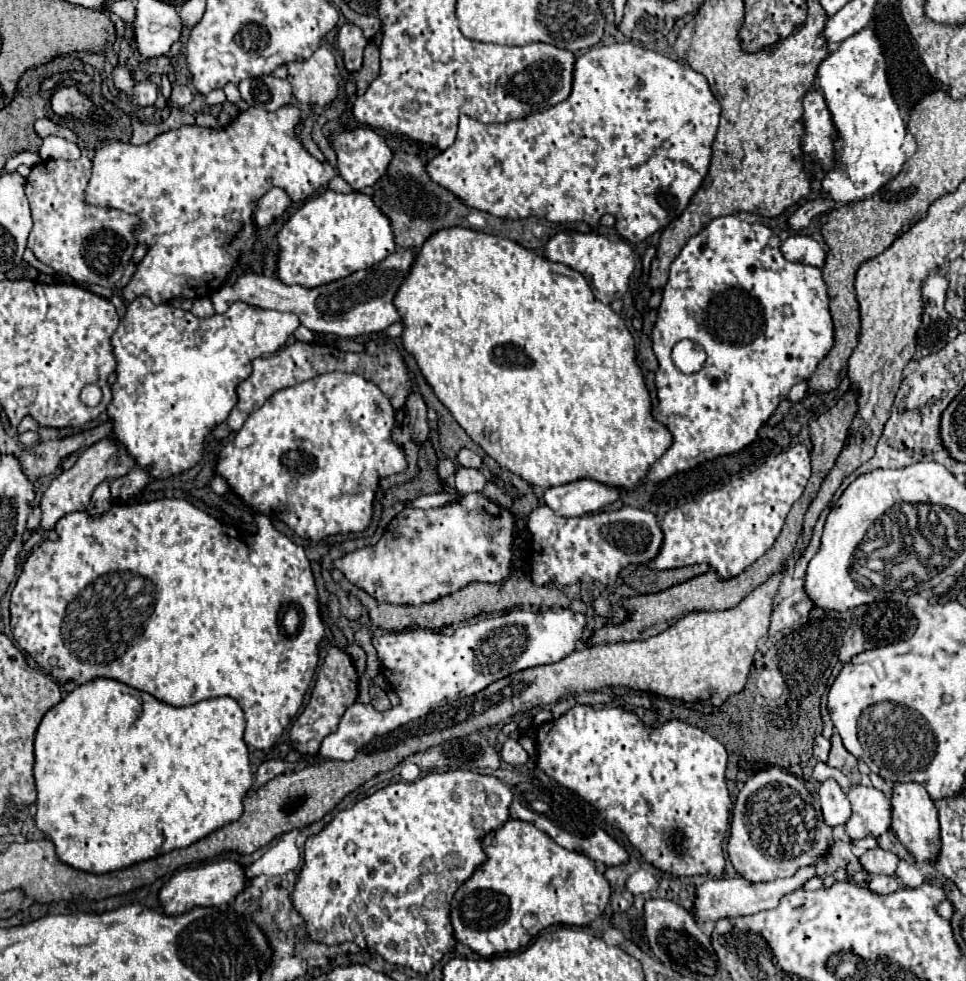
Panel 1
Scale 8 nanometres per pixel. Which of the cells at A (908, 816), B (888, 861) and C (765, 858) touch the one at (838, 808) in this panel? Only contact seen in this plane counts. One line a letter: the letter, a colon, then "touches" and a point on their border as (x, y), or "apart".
A: apart
B: apart
C: touches (822, 813)

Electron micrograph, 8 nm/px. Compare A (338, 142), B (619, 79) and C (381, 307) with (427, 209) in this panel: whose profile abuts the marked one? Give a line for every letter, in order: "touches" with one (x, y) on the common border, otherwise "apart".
A: touches (386, 168)
B: touches (446, 188)
C: touches (406, 249)

